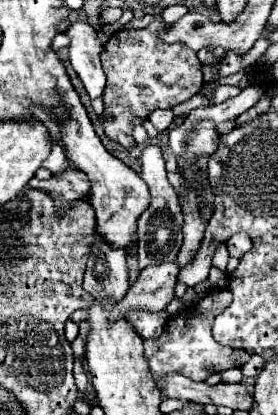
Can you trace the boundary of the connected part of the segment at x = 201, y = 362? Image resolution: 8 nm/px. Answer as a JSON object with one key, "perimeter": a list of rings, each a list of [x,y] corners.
{"perimeter":[[[227,287],[225,289],[213,289],[195,307],[189,307],[189,309],[177,313],[175,317],[171,317],[159,339],[145,341],[145,357],[149,361],[153,377],[161,379],[165,375],[183,373],[191,381],[205,381],[213,373],[245,365],[251,357],[249,353],[243,353],[243,351],[231,349],[231,347],[223,347],[211,335],[211,327],[213,327],[215,317],[231,305],[231,299],[233,299],[233,295]]]}

